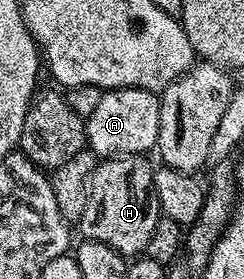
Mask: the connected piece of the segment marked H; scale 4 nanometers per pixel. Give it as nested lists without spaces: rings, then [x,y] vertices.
[[[145,155],[107,157],[97,164],[89,176],[87,207],[79,222],[84,240],[107,243],[107,247],[115,247],[126,259],[144,254],[147,239],[151,239],[155,223],[163,216],[155,195],[155,165],[149,159]]]

